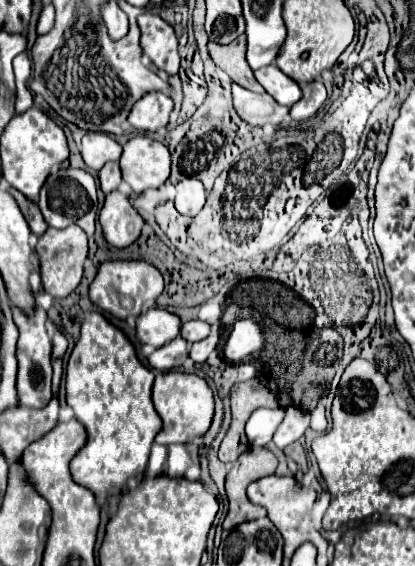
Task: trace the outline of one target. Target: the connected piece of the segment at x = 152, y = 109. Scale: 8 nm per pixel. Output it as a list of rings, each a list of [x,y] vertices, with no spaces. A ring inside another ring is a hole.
[[[148,92],[148,96],[142,96],[134,104],[134,108],[128,116],[128,122],[136,130],[156,132],[158,128],[168,124],[172,110],[174,110],[174,102],[170,96],[166,96],[162,92]]]

